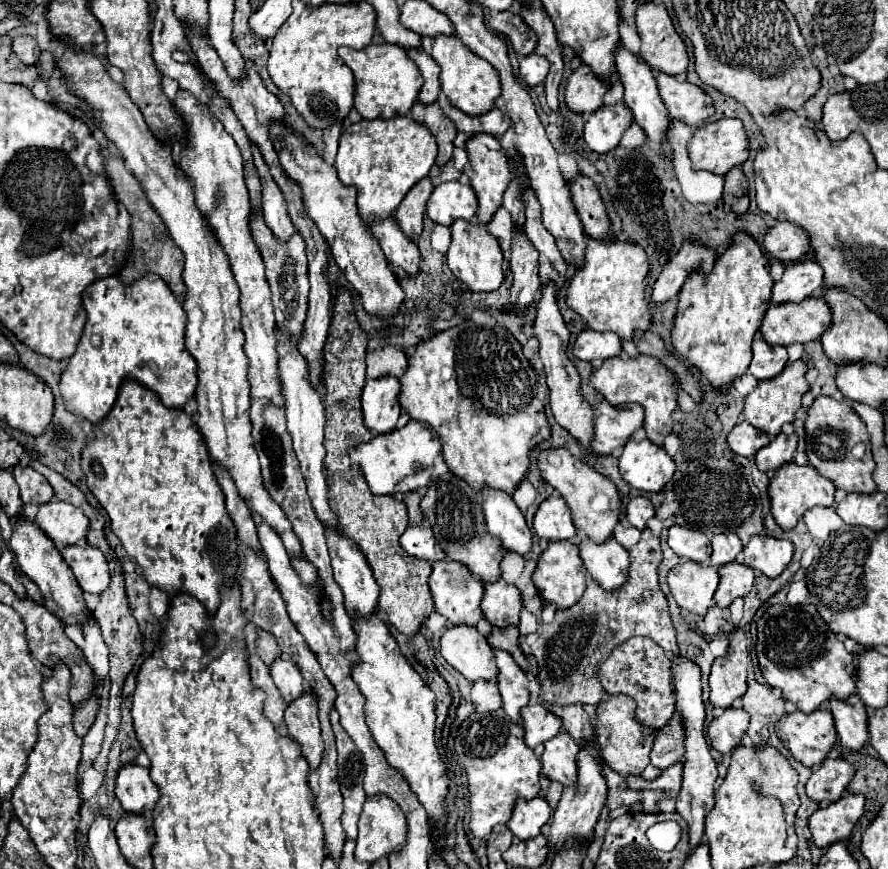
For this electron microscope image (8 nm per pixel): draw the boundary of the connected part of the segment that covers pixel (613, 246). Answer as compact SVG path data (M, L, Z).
M587 237L583 265L579 265L567 285L567 305L577 311L589 329L615 331L621 339L633 339L633 329L651 327L651 311L645 301L645 277L649 263L645 251L635 241L595 241Z

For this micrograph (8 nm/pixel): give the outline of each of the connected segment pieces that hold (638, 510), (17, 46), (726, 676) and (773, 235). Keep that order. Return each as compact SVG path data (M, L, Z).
M635 497L635 499L631 499L629 505L627 505L627 519L629 519L629 523L631 523L633 527L637 527L639 531L645 529L647 521L649 521L653 515L655 515L655 507L653 507L651 501L645 499L645 497Z
M27 35L15 37L15 39L11 41L11 47L13 47L15 55L17 55L25 65L33 65L33 63L37 61L39 51L37 51L37 41L35 41L35 37L27 37Z
M735 627L729 633L729 649L723 657L715 659L709 675L711 697L715 707L731 707L731 703L747 691L747 633Z
M779 221L775 227L769 227L769 231L765 233L763 251L773 259L789 263L807 255L811 247L809 247L807 233L803 229L799 229L793 223Z

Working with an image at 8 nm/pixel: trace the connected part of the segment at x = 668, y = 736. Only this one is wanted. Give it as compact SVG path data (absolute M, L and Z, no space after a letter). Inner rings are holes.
M675 713L671 717L671 721L663 729L659 729L655 735L655 747L651 751L651 765L659 767L663 771L671 763L679 761L679 757L683 757L683 753L685 753L683 727Z

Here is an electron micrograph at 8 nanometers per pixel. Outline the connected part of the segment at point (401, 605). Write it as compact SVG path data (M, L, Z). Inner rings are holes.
M345 289L337 291L333 301L333 317L329 327L329 337L323 349L325 359L325 473L327 473L327 489L329 489L329 505L333 513L339 517L341 531L353 539L359 549L365 553L375 581L381 589L377 607L385 613L387 621L405 637L415 637L423 627L425 617L433 611L433 599L429 593L429 575L431 565L427 561L419 561L409 557L401 545L399 537L403 529L409 525L407 507L393 495L375 495L371 493L363 473L359 467L351 465L351 449L363 445L371 439L371 431L365 427L361 417L361 391L365 385L365 355L367 355L367 333L361 331L355 313L351 295ZM333 339L345 339L345 349L339 355L329 353L329 345Z

